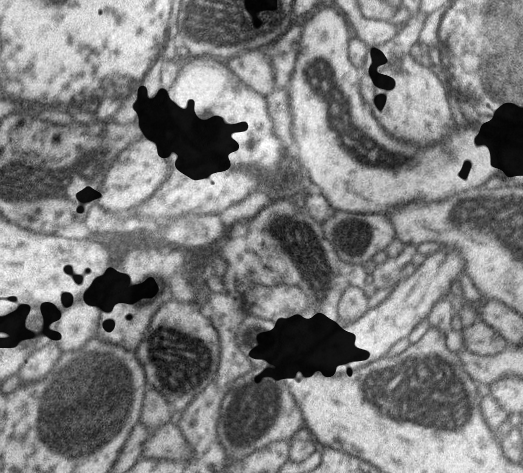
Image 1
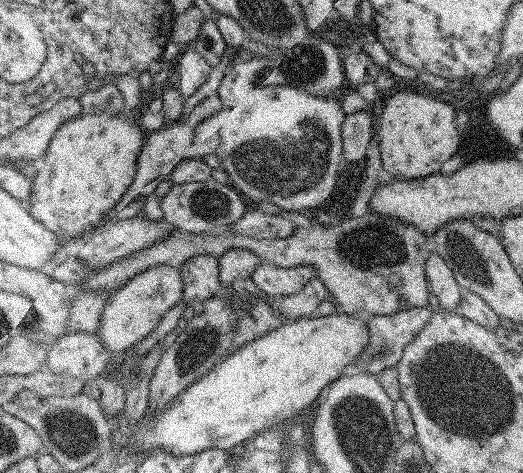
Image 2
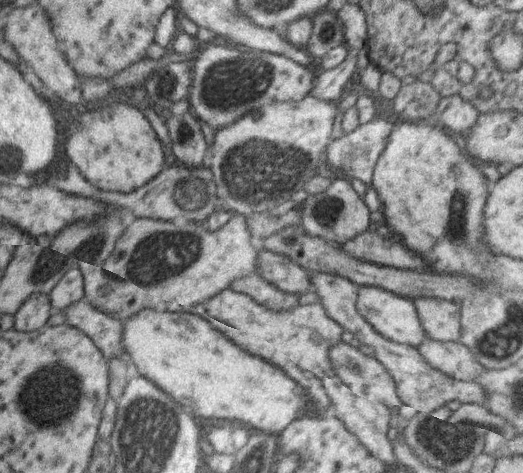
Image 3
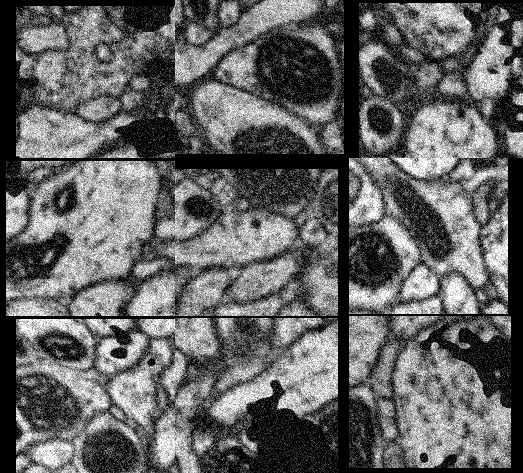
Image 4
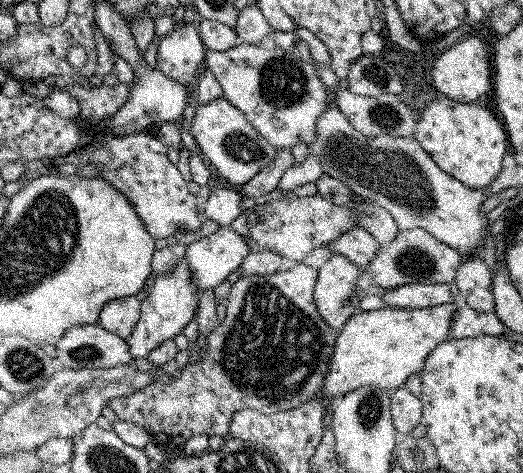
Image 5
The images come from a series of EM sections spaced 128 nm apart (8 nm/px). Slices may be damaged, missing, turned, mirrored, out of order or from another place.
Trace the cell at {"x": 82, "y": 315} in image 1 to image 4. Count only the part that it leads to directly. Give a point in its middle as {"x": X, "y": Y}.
{"x": 422, "y": 284}

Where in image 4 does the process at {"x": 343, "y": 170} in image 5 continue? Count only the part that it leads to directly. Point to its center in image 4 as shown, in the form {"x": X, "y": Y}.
{"x": 440, "y": 214}

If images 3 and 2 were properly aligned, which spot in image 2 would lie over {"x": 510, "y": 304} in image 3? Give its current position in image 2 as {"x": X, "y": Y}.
{"x": 7, "y": 310}

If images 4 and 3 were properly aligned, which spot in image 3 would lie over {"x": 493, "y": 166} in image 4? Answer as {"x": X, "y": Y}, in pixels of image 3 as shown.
{"x": 38, "y": 178}

